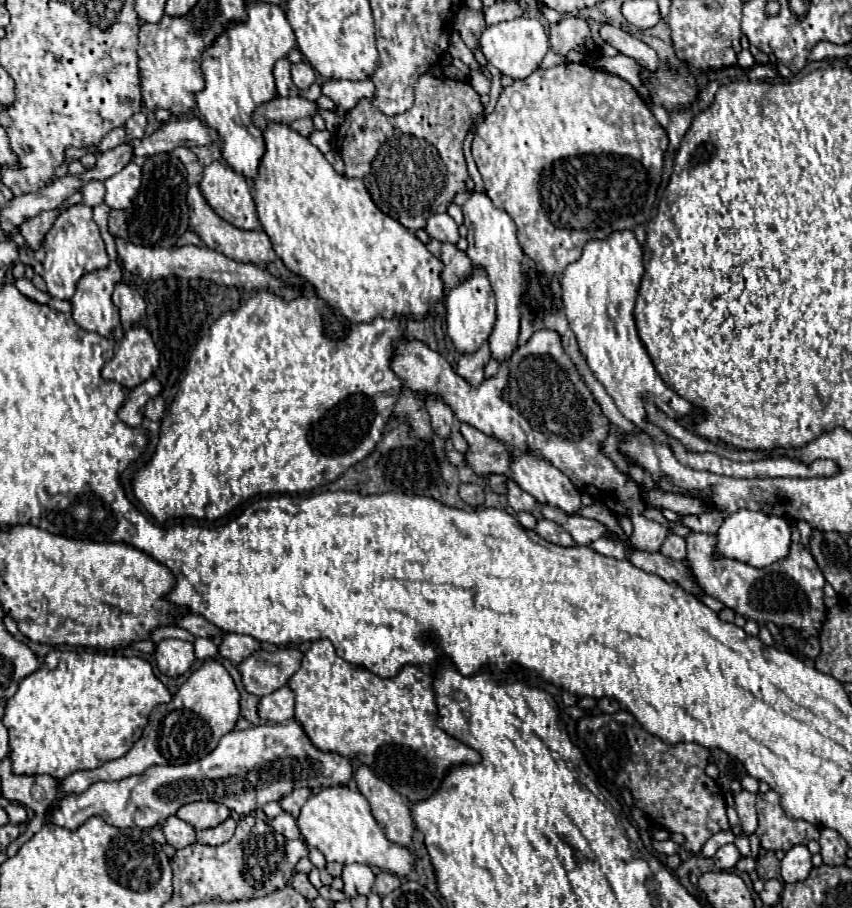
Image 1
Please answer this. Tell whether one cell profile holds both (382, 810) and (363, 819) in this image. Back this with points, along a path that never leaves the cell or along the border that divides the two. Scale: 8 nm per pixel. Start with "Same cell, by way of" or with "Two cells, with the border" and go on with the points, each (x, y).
Two cells, with the border (360, 791), (369, 801), (371, 812), (377, 824), (384, 830), (385, 836), (399, 846), (408, 847)

